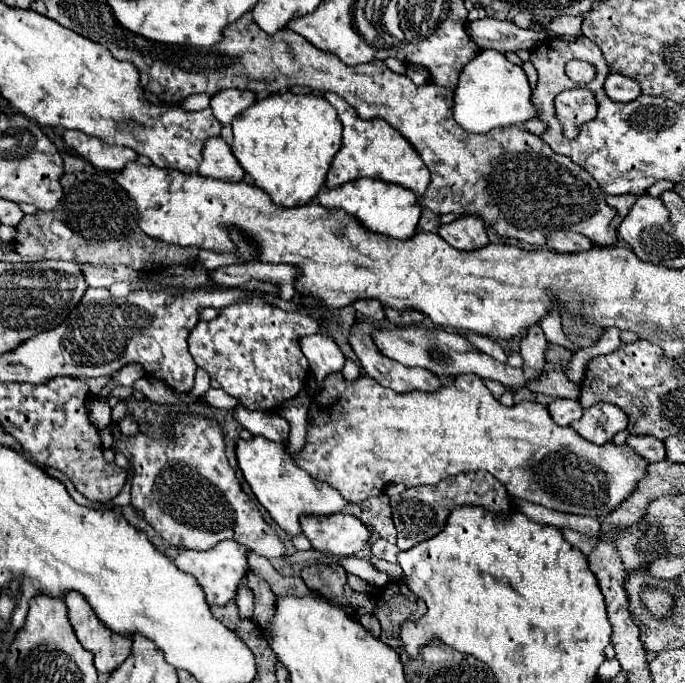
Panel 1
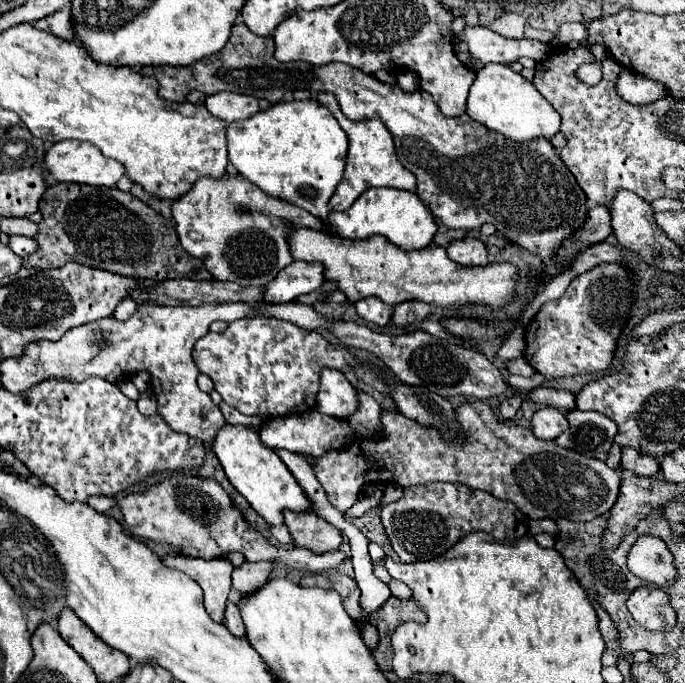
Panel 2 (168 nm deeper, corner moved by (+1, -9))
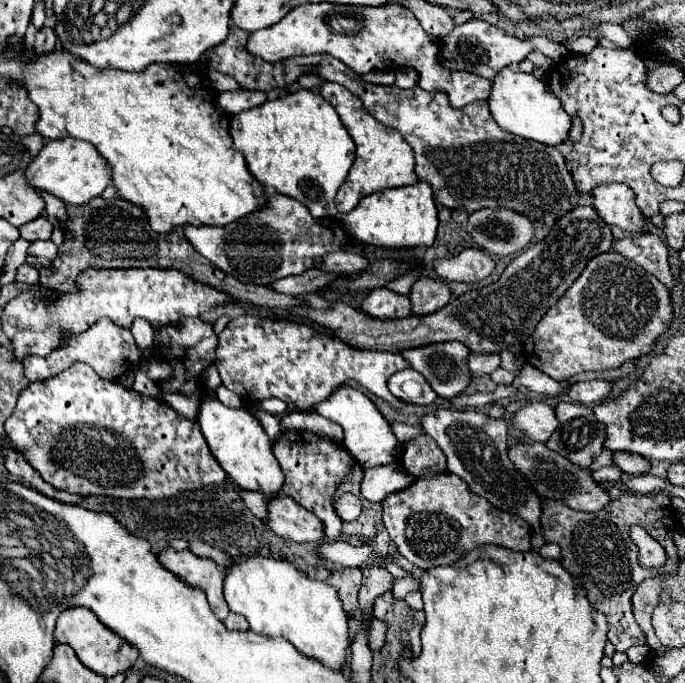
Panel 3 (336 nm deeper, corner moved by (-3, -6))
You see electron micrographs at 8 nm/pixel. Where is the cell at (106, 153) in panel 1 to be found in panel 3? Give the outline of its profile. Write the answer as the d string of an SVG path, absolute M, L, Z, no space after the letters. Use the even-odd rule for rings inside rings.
M57 139L43 145L39 155L31 161L25 171L27 185L35 191L47 191L69 205L85 205L93 197L101 195L101 191L109 185L109 165L105 165L87 141L79 139Z

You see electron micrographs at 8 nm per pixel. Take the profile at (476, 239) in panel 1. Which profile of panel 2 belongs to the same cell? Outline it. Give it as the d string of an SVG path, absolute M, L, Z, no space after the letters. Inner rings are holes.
M463 238L451 240L447 246L447 254L453 262L461 266L485 266L487 260L487 246L479 238Z

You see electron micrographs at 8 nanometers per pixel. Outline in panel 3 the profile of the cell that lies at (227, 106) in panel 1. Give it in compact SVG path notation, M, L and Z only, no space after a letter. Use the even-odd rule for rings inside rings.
M241 89L241 91L225 91L225 93L219 93L219 105L235 115L235 113L241 113L253 105L261 105L267 101L267 95L263 91L247 91L247 89Z

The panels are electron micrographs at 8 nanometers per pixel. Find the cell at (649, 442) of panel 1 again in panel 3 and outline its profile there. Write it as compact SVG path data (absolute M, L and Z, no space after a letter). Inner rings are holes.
M625 451L613 453L613 463L627 475L643 475L643 473L649 473L649 467L651 467L645 457L635 453L625 453Z

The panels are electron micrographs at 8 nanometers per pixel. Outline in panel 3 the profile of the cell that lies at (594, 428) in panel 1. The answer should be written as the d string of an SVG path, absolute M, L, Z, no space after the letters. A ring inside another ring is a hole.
M561 401L561 403L555 407L555 413L557 413L559 427L553 431L551 439L549 439L545 445L547 445L551 451L567 457L573 465L577 465L577 467L581 467L581 469L587 469L587 467L593 463L593 459L599 457L601 451L603 451L605 427L597 421L593 409L587 407L587 405Z

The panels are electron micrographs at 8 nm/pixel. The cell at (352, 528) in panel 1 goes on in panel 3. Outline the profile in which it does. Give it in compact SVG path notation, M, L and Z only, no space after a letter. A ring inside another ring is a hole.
M277 495L267 499L267 519L265 523L281 537L303 541L321 541L323 525L307 509L297 505L289 495Z

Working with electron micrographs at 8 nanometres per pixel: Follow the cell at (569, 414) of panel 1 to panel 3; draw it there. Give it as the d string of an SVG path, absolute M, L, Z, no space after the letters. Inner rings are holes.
M535 401L513 413L511 427L535 443L545 443L551 437L553 429L557 429L557 417L553 413L553 407Z

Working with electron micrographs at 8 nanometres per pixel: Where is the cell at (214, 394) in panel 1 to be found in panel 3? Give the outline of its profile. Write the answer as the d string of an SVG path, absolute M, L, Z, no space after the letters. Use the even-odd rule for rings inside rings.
M265 399L265 401L259 401L257 405L263 407L265 411L269 411L269 413L273 413L273 415L283 415L285 409L287 409L285 401L281 401L281 399Z

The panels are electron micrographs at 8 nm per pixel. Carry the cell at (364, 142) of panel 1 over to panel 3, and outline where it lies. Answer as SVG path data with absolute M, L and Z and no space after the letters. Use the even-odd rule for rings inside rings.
M325 81L321 85L319 93L339 113L339 117L341 117L347 133L351 135L351 139L355 143L355 161L353 161L353 167L349 169L349 175L347 175L345 183L339 187L339 191L335 195L337 209L341 213L353 211L355 205L365 195L371 195L371 193L377 193L377 191L383 191L383 189L389 189L389 187L413 185L417 181L417 175L413 171L413 167L415 167L413 153L411 153L409 145L405 145L405 139L399 133L395 133L395 129L389 129L389 127L381 125L379 121L375 121L375 117L365 111L363 103L353 93L349 93L343 85Z

